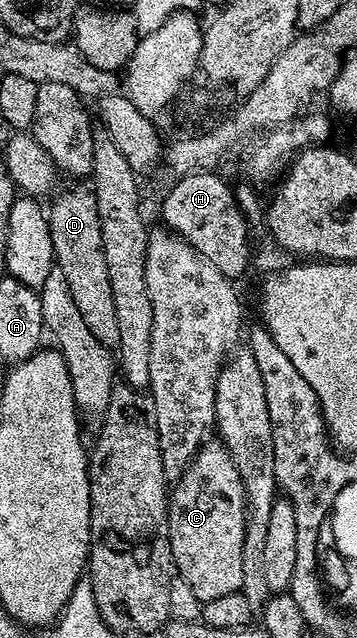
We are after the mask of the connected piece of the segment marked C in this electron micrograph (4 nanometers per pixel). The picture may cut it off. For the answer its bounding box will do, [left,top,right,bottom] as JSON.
[169,441,245,603]

